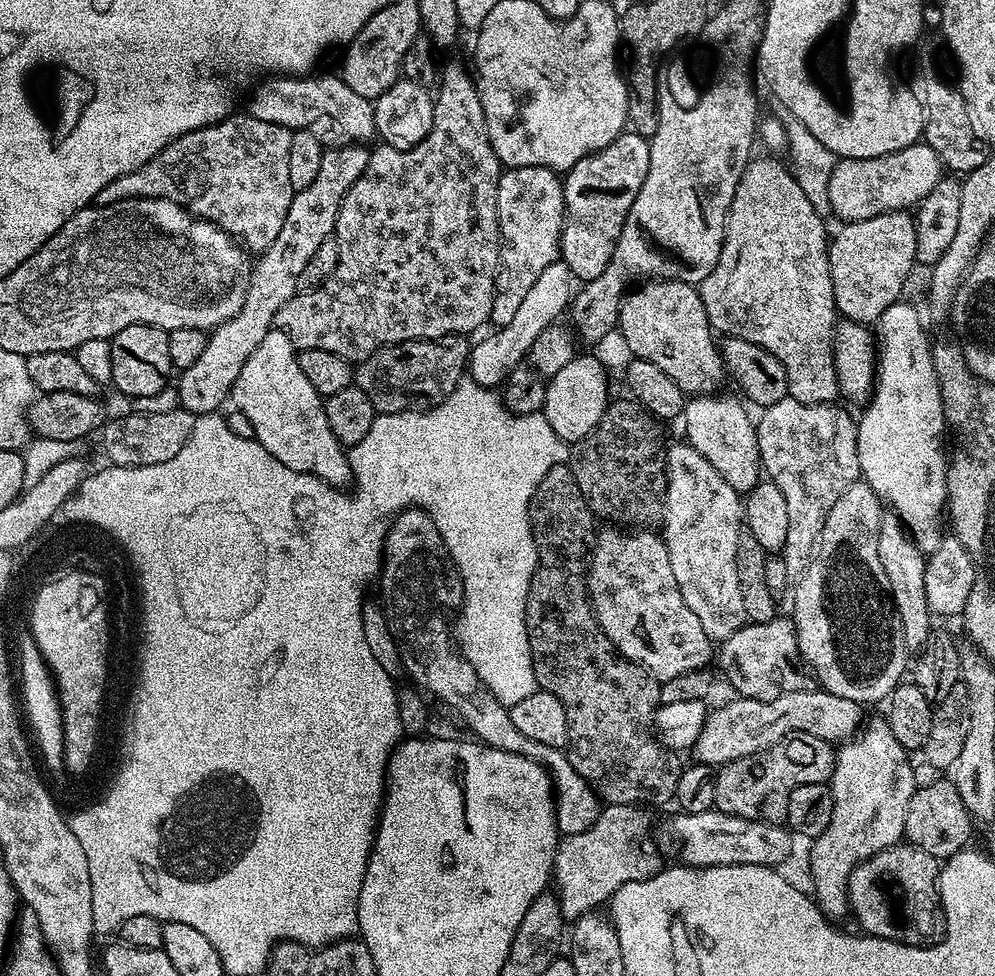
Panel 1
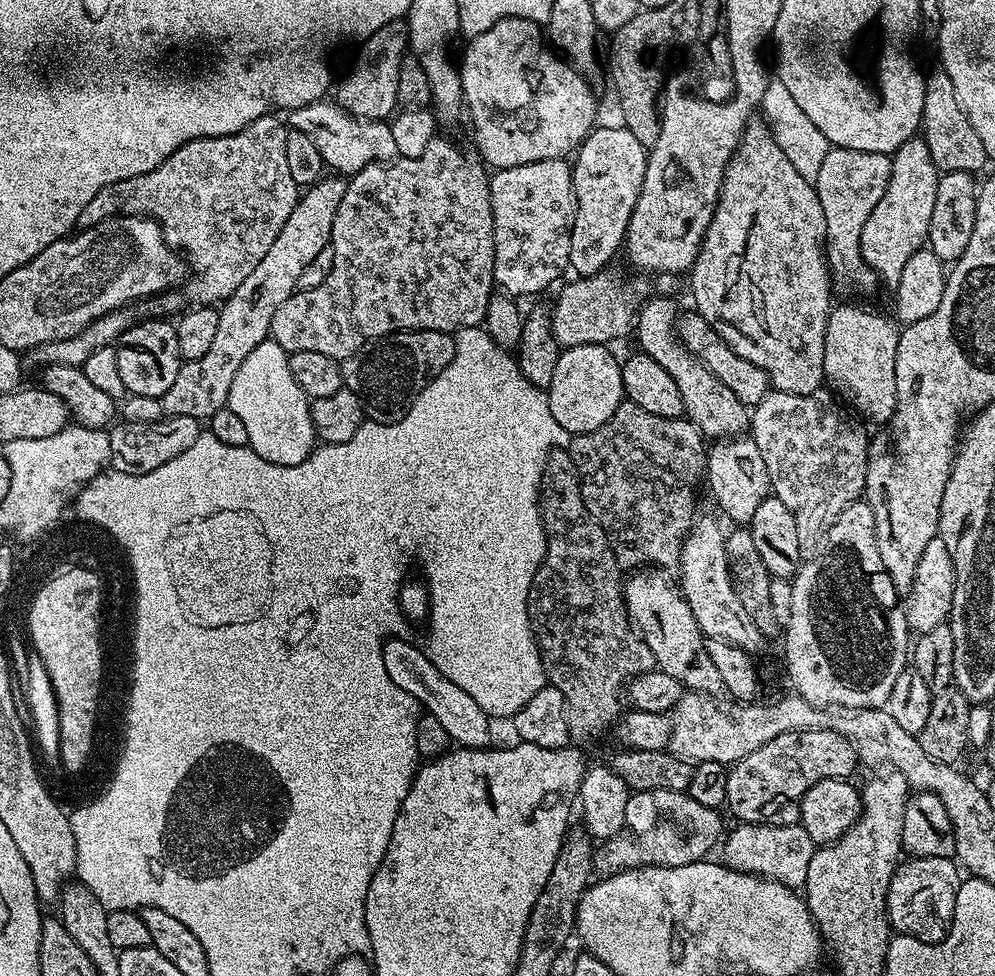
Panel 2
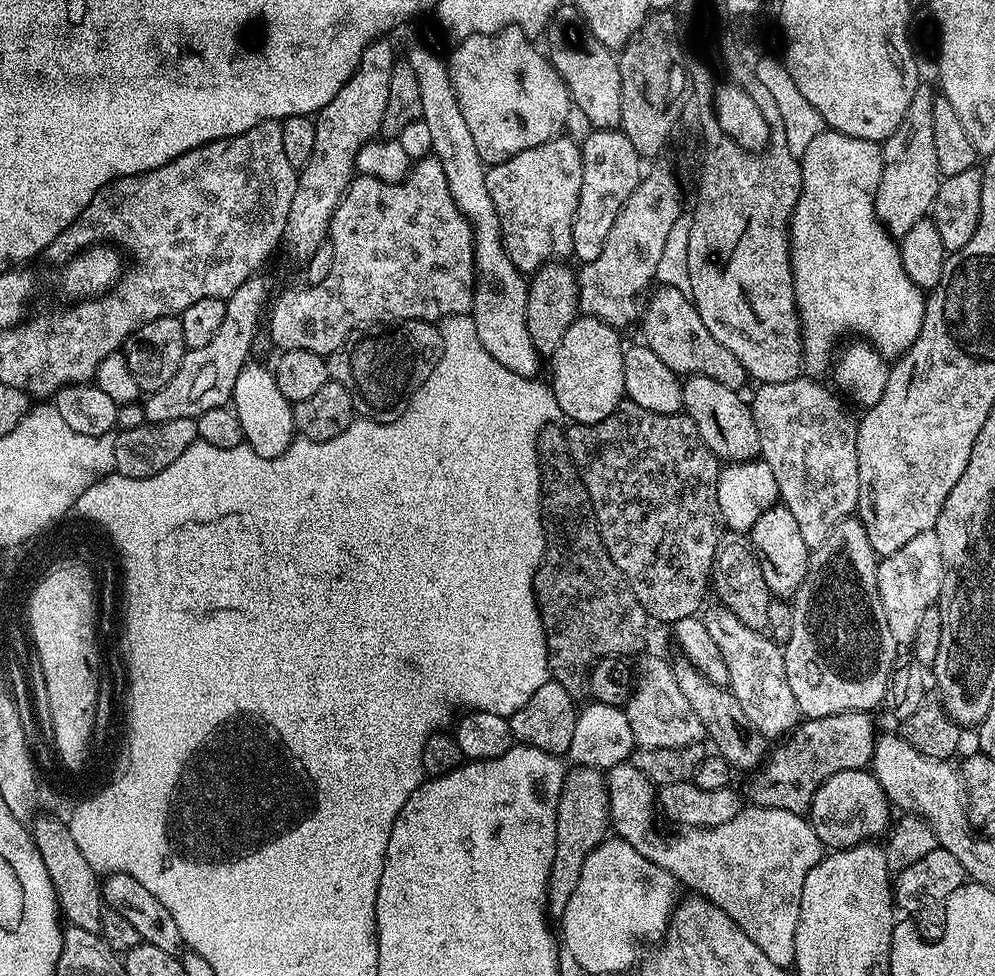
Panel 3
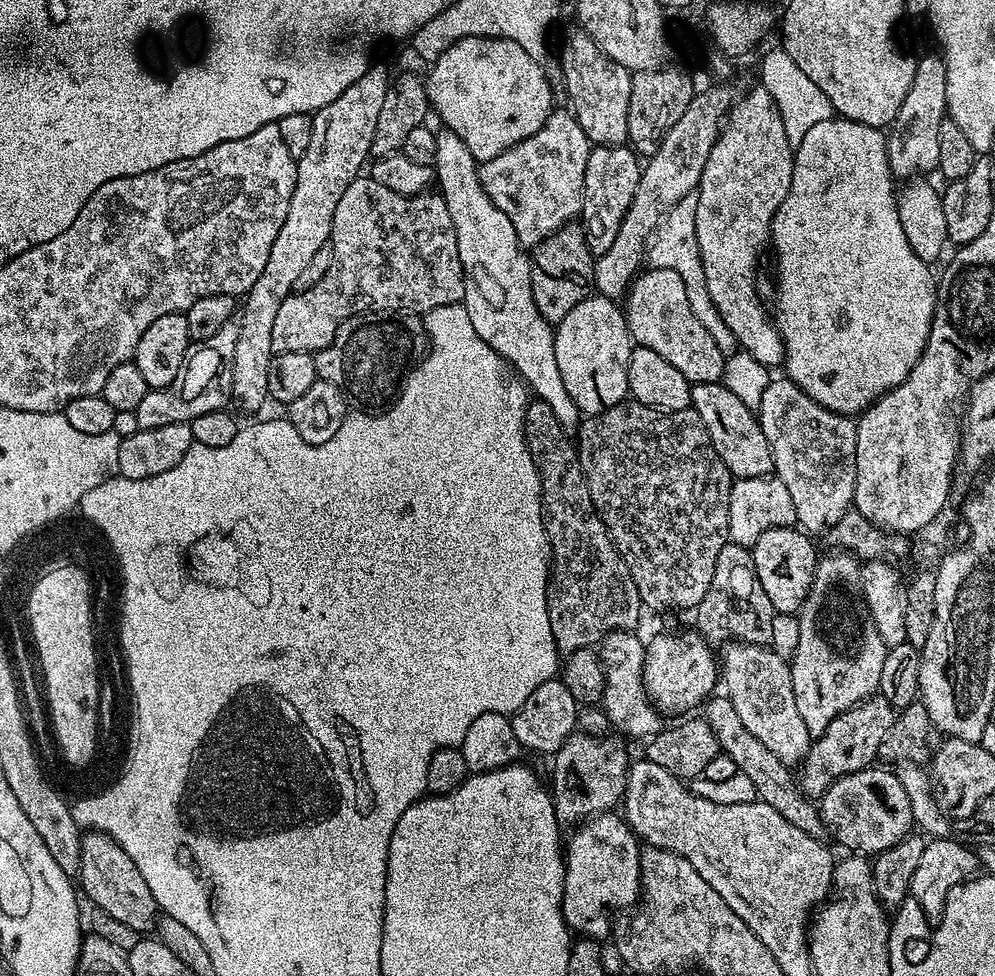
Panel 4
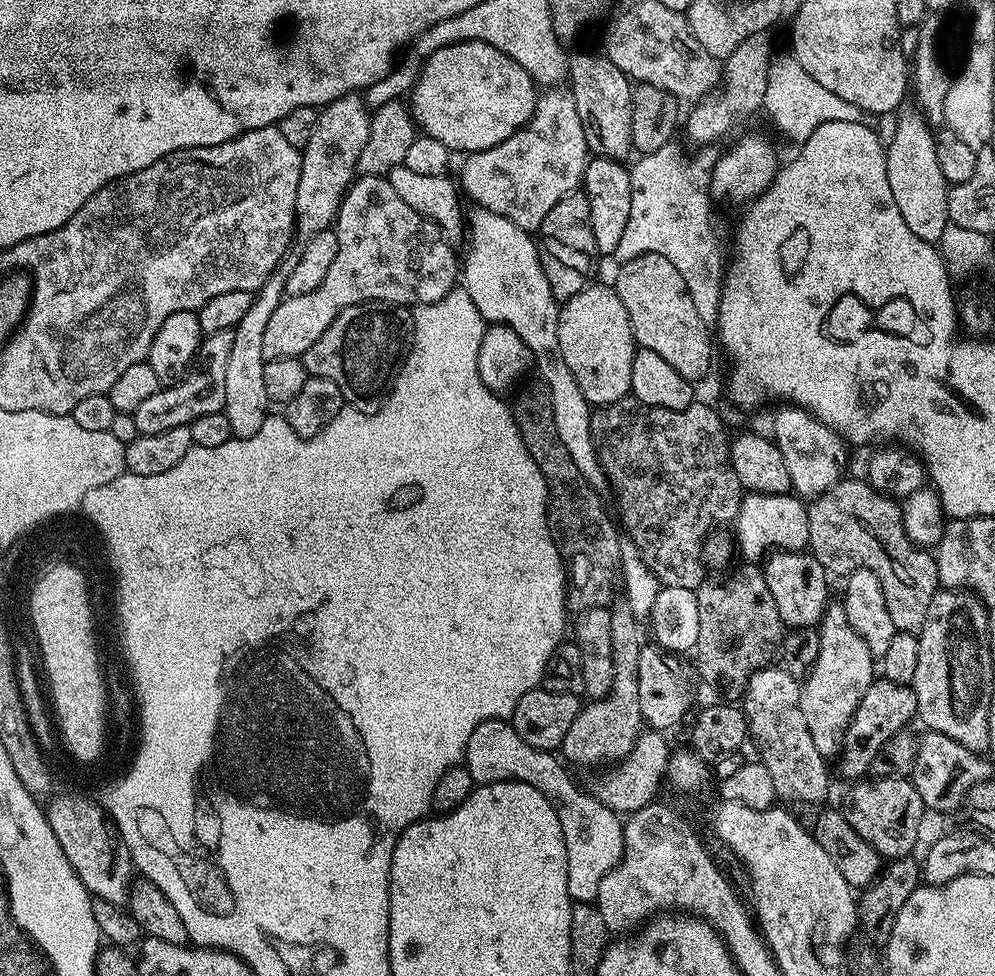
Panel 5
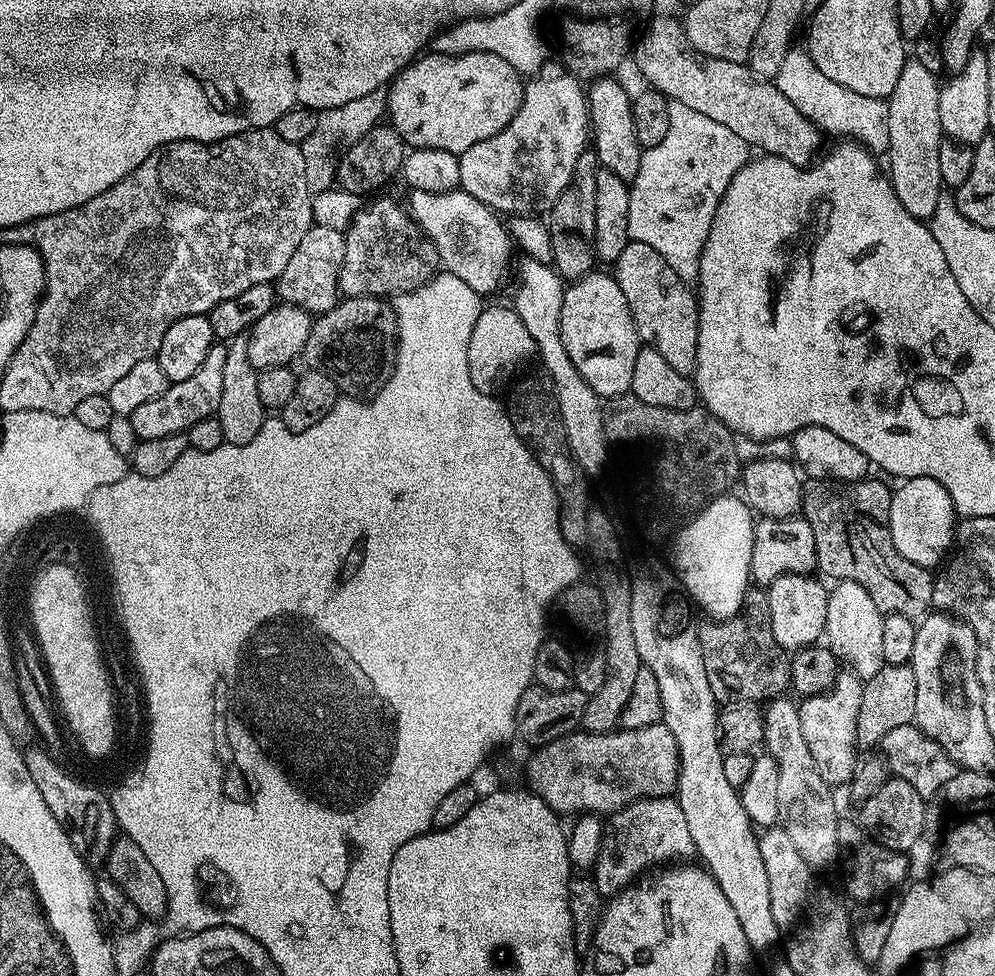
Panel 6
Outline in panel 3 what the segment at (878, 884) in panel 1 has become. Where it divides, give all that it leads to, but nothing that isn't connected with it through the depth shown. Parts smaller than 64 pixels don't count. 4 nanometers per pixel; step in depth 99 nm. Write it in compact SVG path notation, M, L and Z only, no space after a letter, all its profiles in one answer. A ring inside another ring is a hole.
M937 846L926 858L918 858L914 866L898 873L894 880L894 900L899 911L910 918L921 937L931 942L939 940L944 934L948 901L952 899L954 890L958 890L966 882L962 862L954 858L945 848Z

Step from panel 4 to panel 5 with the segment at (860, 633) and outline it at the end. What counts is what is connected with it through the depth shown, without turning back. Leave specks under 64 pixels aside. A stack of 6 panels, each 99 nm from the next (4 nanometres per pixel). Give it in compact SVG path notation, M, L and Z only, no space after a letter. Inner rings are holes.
M832 602L824 610L824 618L818 625L820 649L817 660L812 664L800 686L800 705L802 718L806 718L806 727L810 729L810 738L818 754L825 758L840 755L840 746L846 726L862 702L862 694L871 686L874 673L874 657L862 642L862 638L850 626L846 618L843 603Z

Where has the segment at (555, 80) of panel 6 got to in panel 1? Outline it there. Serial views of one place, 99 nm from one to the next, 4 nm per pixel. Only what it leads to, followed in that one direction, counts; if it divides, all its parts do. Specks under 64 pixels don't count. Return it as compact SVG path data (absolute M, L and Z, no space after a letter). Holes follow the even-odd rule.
M522 166L521 168L509 168L501 171L500 181L498 182L498 202L496 203L498 210L498 226L500 227L500 266L496 273L496 293L494 294L494 302L492 303L491 323L496 328L506 326L506 322L511 322L514 314L518 310L518 305L522 303L522 298L526 298L530 286L534 286L534 282L538 279L538 274L542 274L542 270L546 270L546 266L557 263L561 259L560 254L560 235L564 229L564 181L557 173L550 168L542 166Z

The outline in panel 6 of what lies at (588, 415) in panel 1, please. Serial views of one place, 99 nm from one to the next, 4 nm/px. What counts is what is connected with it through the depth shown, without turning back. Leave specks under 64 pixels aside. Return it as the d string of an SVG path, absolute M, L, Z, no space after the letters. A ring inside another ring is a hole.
M599 270L587 272L577 280L571 281L564 289L562 298L562 342L566 345L566 354L570 354L570 362L578 366L578 374L586 378L590 390L594 390L601 398L625 395L631 389L634 378L634 358L638 358L642 347L640 335L634 326L634 318L630 314L630 306L626 306L626 298L618 287L615 275Z

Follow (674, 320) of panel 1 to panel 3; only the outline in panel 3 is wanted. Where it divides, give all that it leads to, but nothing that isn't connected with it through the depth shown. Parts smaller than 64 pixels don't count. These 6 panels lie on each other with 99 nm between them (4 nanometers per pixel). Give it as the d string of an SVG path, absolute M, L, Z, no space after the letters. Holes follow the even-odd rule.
M689 376L683 385L683 411L696 423L702 442L706 442L719 461L737 464L760 456L758 426L752 417L749 401L745 397L743 400L740 392L730 390L730 386L722 386L722 382L714 382L714 378L705 376Z

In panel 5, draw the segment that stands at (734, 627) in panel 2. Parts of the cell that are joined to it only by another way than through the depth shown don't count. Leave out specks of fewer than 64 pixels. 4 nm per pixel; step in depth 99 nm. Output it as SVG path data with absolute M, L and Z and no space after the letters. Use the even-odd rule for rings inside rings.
M769 666L758 670L749 679L744 687L742 697L742 711L748 719L748 735L751 743L756 743L760 751L759 763L765 764L770 770L770 779L774 781L774 790L781 801L801 800L804 804L816 804L828 796L828 768L826 758L818 754L813 740L810 738L810 729L806 727L806 718L802 718L800 705L801 681L791 676L784 667Z

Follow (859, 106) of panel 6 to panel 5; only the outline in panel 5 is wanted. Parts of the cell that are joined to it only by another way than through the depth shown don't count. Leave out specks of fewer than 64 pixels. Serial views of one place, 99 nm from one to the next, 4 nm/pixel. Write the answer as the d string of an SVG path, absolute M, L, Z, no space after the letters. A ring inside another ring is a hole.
M791 54L777 55L770 66L770 74L766 78L766 98L763 111L768 112L773 122L780 127L781 132L795 142L803 142L822 122L854 122L860 120L860 108L851 104L846 98L840 98L831 90L826 90L822 82L810 78Z

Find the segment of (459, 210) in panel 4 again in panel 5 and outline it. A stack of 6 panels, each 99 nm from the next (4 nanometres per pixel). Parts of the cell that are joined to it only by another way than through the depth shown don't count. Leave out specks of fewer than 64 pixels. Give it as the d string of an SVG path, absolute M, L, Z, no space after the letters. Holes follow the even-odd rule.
M476 206L471 209L466 216L466 245L468 244L468 253L462 256L462 286L466 290L466 294L470 294L470 298L474 301L474 306L478 306L478 314L482 314L482 318L489 325L506 324L510 330L514 330L514 334L518 334L518 338L522 338L522 342L526 342L526 346L530 349L534 357L534 368L538 373L539 379L550 390L550 398L554 398L554 422L558 425L558 434L562 438L562 443L566 445L566 450L570 450L570 458L574 458L574 466L578 466L582 478L586 478L586 482L590 482L590 486L597 490L604 490L609 487L607 475L604 467L600 464L600 459L596 453L594 446L594 438L590 430L590 422L592 421L593 405L588 403L587 398L582 394L582 390L578 390L578 382L574 382L574 374L570 374L570 366L566 366L564 359L560 357L560 347L558 346L558 318L560 317L560 304L556 299L556 295L550 290L550 282L546 282L546 274L542 270L542 262L540 261L540 249L537 241L532 240L525 229L519 228L514 222L510 222L510 218L506 218L502 214L494 214L494 210L486 210L485 208Z

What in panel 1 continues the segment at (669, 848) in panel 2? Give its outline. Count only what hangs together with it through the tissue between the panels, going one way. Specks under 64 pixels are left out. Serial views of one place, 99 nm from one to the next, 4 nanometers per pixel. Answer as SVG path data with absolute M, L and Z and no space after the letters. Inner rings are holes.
M610 804L600 809L600 817L582 834L563 837L556 845L552 863L554 895L566 922L607 905L626 882L645 880L661 871L666 861L648 837L648 816L636 804Z

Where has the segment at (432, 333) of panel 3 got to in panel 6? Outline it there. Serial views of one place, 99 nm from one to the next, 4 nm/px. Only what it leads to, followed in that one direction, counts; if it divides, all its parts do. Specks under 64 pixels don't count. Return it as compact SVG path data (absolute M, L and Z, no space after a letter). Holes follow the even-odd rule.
M349 296L341 299L339 304L335 304L328 312L319 313L312 321L312 329L310 330L310 338L306 338L306 346L300 351L298 360L299 363L304 363L303 366L310 372L321 372L326 374L334 383L341 393L347 394L352 398L368 398L373 394L379 392L380 387L390 378L390 374L396 365L396 345L400 342L400 335L398 334L398 322L396 321L396 309L387 299L379 296Z

